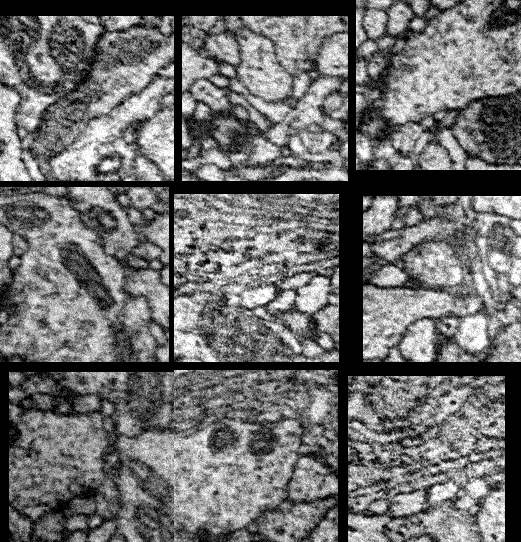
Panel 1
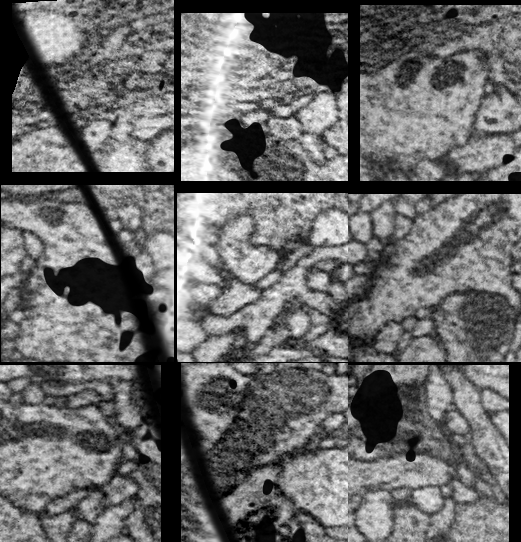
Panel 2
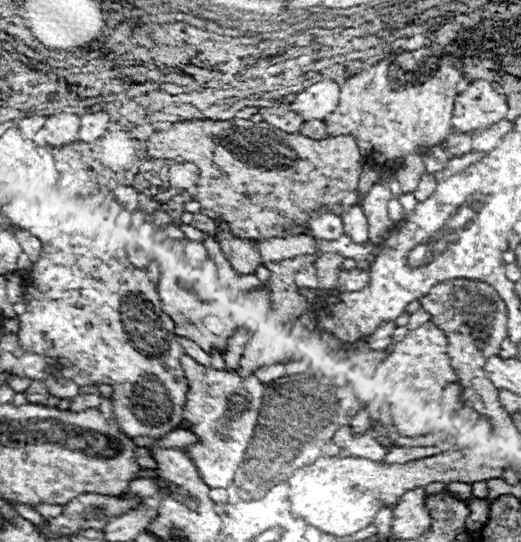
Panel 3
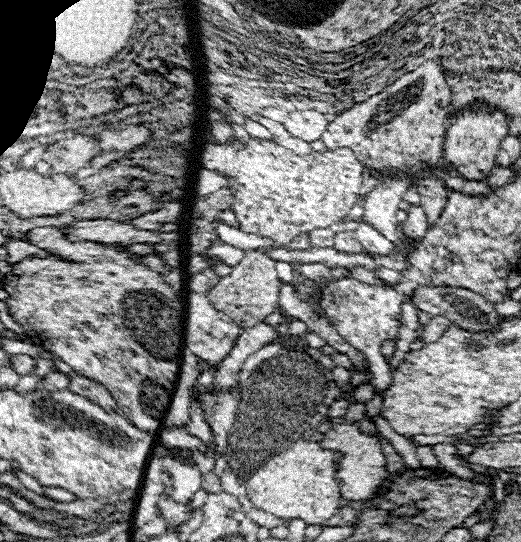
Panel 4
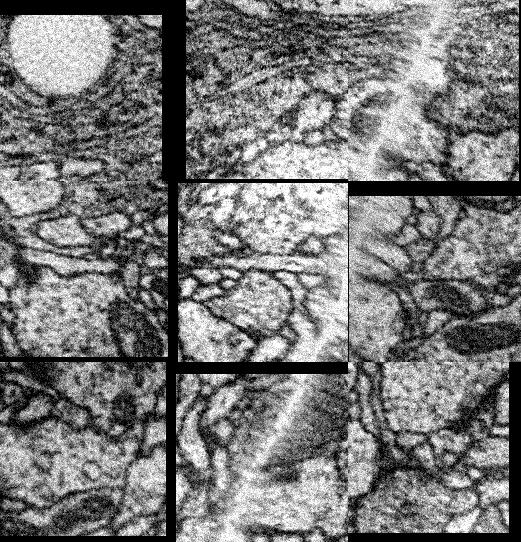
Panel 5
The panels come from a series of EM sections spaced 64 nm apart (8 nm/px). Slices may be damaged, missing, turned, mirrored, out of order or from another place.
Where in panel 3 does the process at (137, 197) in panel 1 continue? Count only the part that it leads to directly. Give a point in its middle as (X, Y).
(129, 198)

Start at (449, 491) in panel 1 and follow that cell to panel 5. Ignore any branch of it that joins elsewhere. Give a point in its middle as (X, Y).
(72, 170)

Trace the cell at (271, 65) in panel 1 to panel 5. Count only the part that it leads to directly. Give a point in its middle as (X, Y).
(260, 303)

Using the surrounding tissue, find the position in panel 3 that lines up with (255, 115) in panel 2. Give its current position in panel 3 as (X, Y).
(254, 103)

